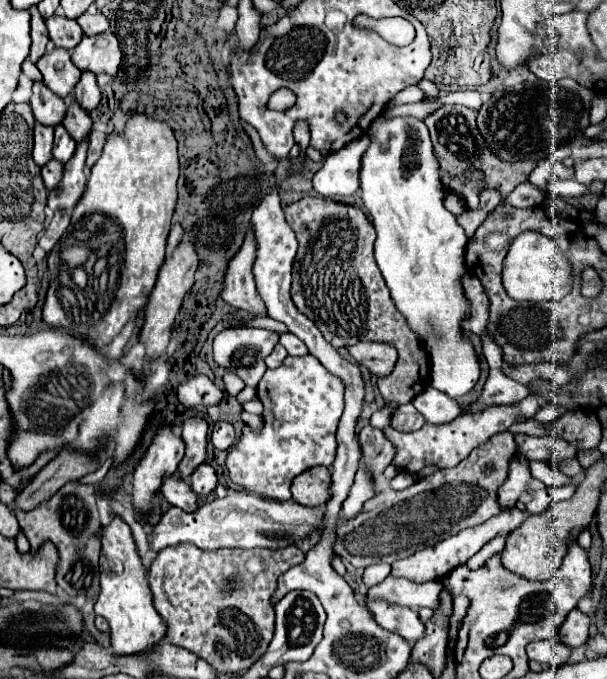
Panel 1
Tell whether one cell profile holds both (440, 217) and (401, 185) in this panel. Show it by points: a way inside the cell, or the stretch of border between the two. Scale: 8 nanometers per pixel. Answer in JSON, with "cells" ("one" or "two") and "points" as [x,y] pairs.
{"cells":"one","points":[[421,203]]}

